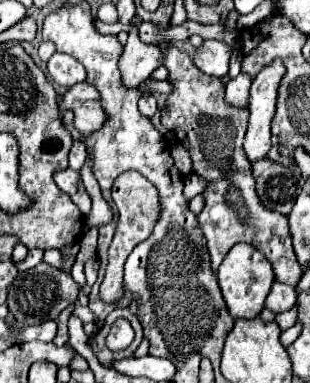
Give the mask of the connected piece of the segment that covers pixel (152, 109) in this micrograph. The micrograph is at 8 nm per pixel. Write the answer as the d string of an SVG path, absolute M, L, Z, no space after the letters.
M145 94L139 98L139 112L147 118L151 118L157 112L157 102L155 102L153 94Z

